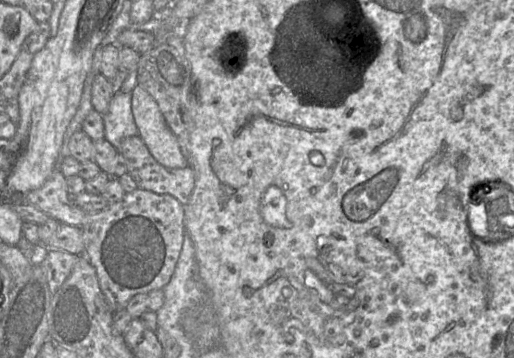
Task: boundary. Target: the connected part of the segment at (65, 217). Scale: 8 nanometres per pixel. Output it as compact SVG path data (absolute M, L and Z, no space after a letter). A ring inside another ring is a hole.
M55 169L45 183L27 193L22 204L29 204L60 223L80 227L86 216L68 193L66 177Z

